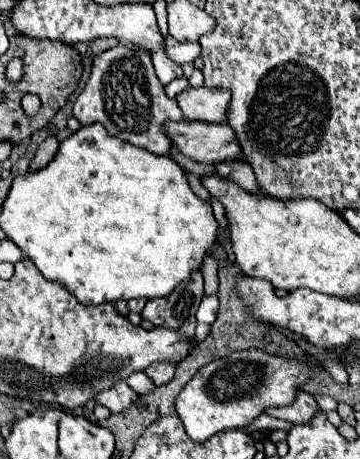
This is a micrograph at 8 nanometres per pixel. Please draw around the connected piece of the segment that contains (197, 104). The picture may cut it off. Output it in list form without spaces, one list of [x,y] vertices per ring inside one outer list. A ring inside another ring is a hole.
[[[187,87],[177,95],[179,109],[191,121],[221,123],[225,119],[231,93],[227,89],[209,89],[209,87]]]

